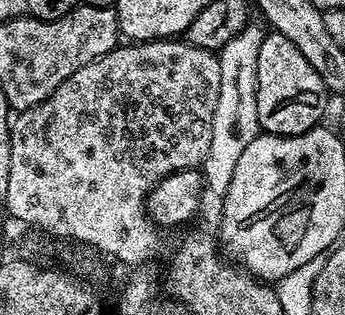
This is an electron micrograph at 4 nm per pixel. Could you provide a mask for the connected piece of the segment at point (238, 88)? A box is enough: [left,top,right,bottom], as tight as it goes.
[203,24,266,199]

